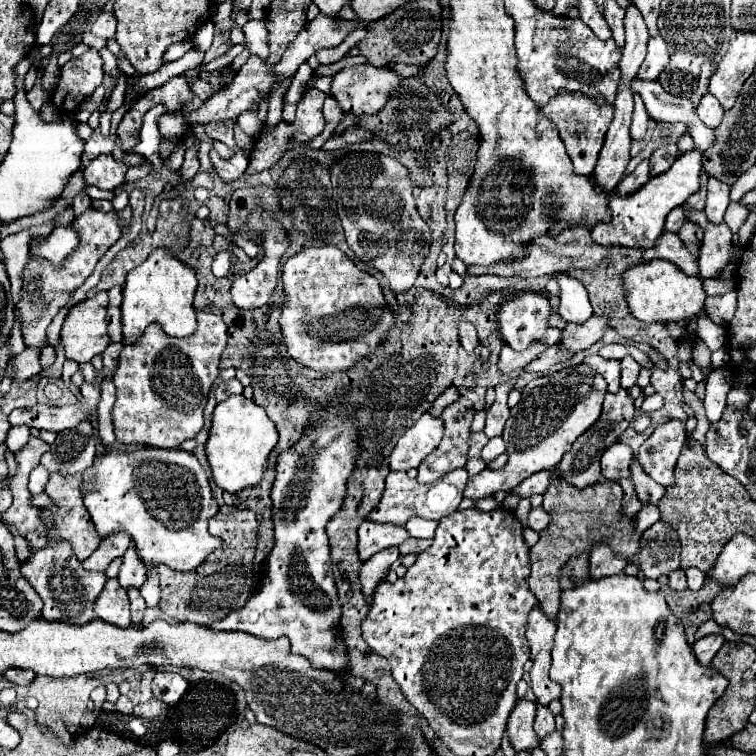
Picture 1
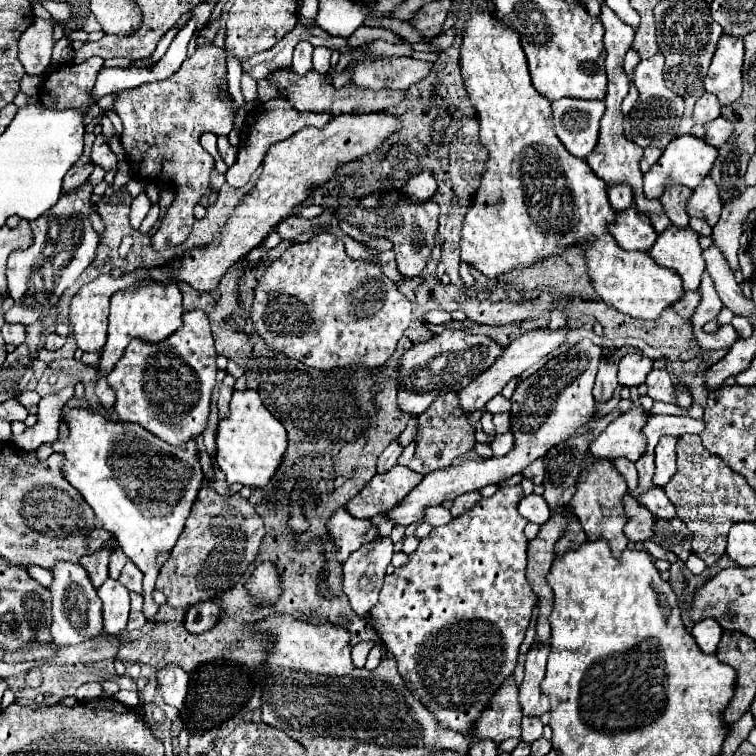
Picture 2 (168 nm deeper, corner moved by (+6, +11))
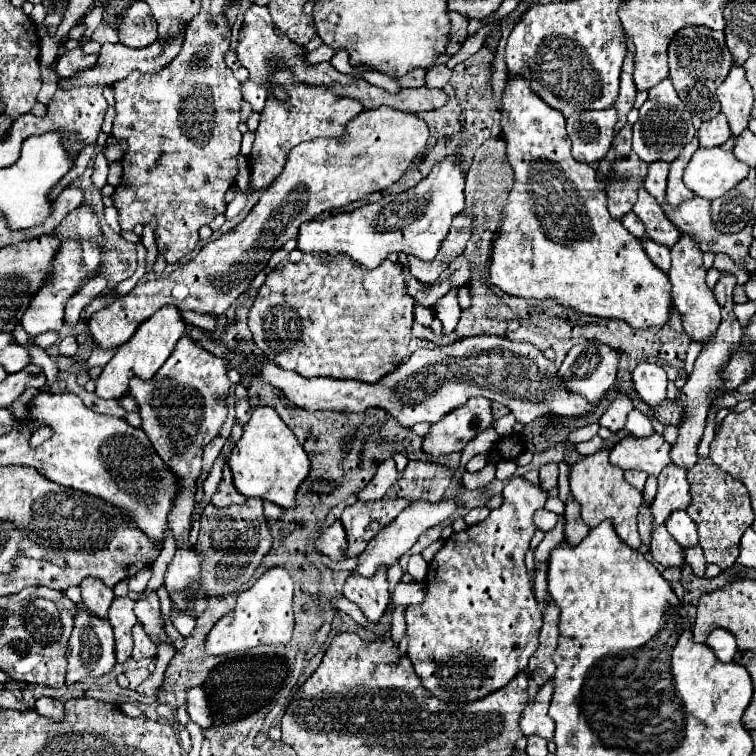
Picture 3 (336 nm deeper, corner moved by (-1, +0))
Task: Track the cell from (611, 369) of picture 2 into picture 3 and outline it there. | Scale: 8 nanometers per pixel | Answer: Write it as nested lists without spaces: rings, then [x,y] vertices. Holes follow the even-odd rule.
[[[618,395],[606,409],[606,413],[600,417],[600,425],[602,427],[608,427],[610,431],[618,431],[618,429],[624,429],[624,423],[626,423],[626,415],[634,409],[632,401],[626,399],[624,395]]]

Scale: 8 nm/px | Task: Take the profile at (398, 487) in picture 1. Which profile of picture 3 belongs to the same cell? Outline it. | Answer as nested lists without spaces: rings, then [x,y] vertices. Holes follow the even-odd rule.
[[[406,497],[396,499],[380,499],[380,501],[356,501],[354,505],[344,507],[342,511],[342,525],[348,535],[346,555],[354,557],[360,555],[368,541],[384,527],[388,521],[396,519],[396,515],[408,507]]]

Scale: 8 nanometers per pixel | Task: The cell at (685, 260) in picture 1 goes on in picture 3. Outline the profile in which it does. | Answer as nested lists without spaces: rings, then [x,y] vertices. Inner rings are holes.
[[[682,235],[674,243],[674,247],[670,249],[670,257],[672,257],[672,267],[668,271],[668,279],[672,283],[674,307],[680,311],[686,333],[694,341],[706,343],[708,337],[716,331],[716,327],[720,323],[720,307],[718,307],[718,303],[716,303],[716,299],[712,295],[712,289],[708,289],[708,285],[704,283],[706,269],[702,265],[702,251],[700,251],[700,245],[698,245],[696,237]]]

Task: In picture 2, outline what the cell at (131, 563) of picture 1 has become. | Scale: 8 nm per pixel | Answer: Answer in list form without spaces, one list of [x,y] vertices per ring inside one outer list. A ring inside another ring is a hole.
[[[131,562],[125,564],[125,568],[121,570],[121,576],[119,576],[119,582],[121,582],[125,588],[129,588],[131,592],[141,594],[143,576],[141,576],[141,570],[139,570],[135,564],[131,564]]]

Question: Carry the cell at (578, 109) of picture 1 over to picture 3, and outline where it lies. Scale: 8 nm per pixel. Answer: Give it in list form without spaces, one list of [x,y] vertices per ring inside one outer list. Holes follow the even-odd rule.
[[[616,109],[602,111],[578,111],[566,119],[568,139],[572,141],[572,157],[580,163],[594,165],[612,147]]]

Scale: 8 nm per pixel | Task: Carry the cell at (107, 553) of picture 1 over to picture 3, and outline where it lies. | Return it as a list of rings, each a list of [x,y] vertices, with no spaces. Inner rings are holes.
[[[84,579],[80,583],[82,589],[82,601],[88,605],[88,609],[98,617],[108,617],[108,607],[114,599],[112,587],[104,585],[100,579]]]

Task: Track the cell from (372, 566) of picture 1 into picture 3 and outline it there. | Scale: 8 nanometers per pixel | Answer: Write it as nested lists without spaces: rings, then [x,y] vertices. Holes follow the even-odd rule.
[[[380,565],[372,577],[350,573],[344,581],[344,597],[360,607],[368,621],[378,621],[390,603],[388,567]]]

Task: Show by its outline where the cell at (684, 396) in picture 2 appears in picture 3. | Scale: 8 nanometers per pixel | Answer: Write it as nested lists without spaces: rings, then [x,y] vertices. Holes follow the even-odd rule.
[[[722,271],[720,273],[720,279],[714,287],[714,297],[718,301],[718,305],[722,307],[722,321],[716,329],[716,333],[712,335],[712,339],[708,339],[708,343],[704,343],[704,349],[700,351],[696,363],[694,363],[694,371],[688,375],[684,387],[680,389],[680,395],[678,395],[678,403],[684,413],[680,425],[676,427],[678,429],[678,439],[676,443],[672,443],[672,449],[670,449],[670,459],[672,463],[676,463],[678,467],[684,467],[684,469],[690,469],[694,467],[696,459],[698,459],[698,443],[700,443],[700,437],[702,437],[702,431],[704,431],[704,425],[706,425],[706,415],[708,415],[708,407],[712,403],[712,395],[718,391],[718,387],[724,383],[722,379],[722,367],[730,361],[732,353],[740,347],[740,341],[742,341],[742,327],[736,319],[736,315],[732,313],[732,307],[734,307],[734,301],[732,301],[732,291],[734,287],[738,285],[736,281],[736,275],[734,273],[728,273],[728,271]]]

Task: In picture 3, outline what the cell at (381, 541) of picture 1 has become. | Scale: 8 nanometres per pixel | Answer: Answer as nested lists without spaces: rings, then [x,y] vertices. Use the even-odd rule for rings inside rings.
[[[334,521],[316,541],[314,541],[314,549],[324,553],[326,557],[330,557],[332,561],[344,561],[344,549],[346,549],[346,533],[344,533],[344,525],[342,521]]]

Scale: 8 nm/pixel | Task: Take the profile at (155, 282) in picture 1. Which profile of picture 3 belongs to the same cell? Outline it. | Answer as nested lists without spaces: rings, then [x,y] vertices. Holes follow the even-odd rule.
[[[166,305],[158,309],[150,319],[138,325],[136,333],[128,343],[118,347],[116,355],[108,361],[108,365],[102,369],[102,375],[96,379],[96,395],[102,399],[118,399],[126,395],[128,391],[128,379],[130,377],[142,377],[142,379],[152,379],[154,371],[164,365],[164,361],[170,357],[174,351],[178,339],[184,335],[186,323],[180,315],[180,309],[174,305]]]

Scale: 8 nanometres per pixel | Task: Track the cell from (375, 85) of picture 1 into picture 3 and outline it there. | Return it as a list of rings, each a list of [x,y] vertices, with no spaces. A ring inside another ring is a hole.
[[[434,65],[434,67],[430,67],[428,71],[426,71],[426,85],[424,87],[428,87],[428,89],[442,89],[448,81],[450,81],[450,69],[446,67],[446,65]]]

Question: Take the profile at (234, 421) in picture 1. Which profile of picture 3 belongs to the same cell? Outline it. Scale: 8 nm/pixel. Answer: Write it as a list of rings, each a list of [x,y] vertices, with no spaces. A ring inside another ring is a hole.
[[[266,405],[252,411],[250,421],[244,425],[242,437],[238,439],[232,455],[228,457],[228,465],[232,469],[234,487],[244,497],[266,499],[278,507],[294,507],[296,489],[310,471],[308,455],[296,441],[294,433],[286,427],[278,413]]]

